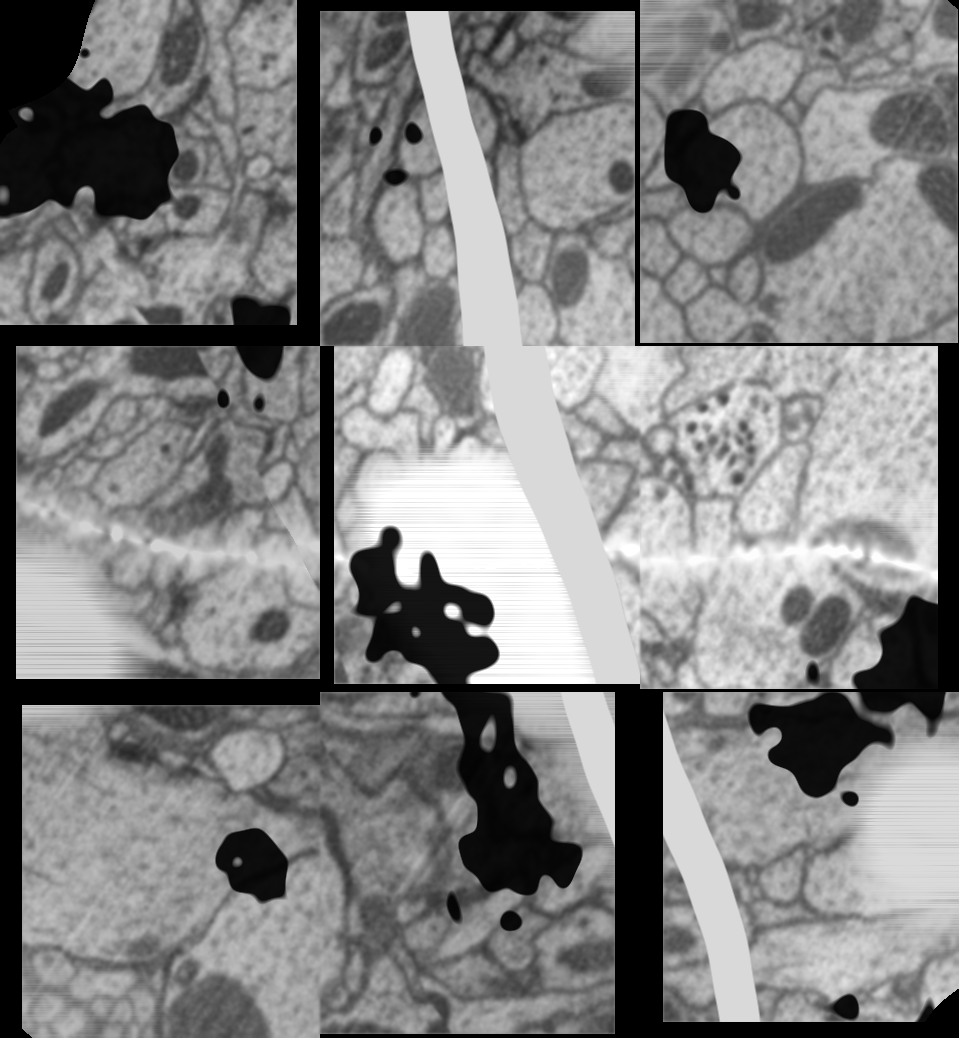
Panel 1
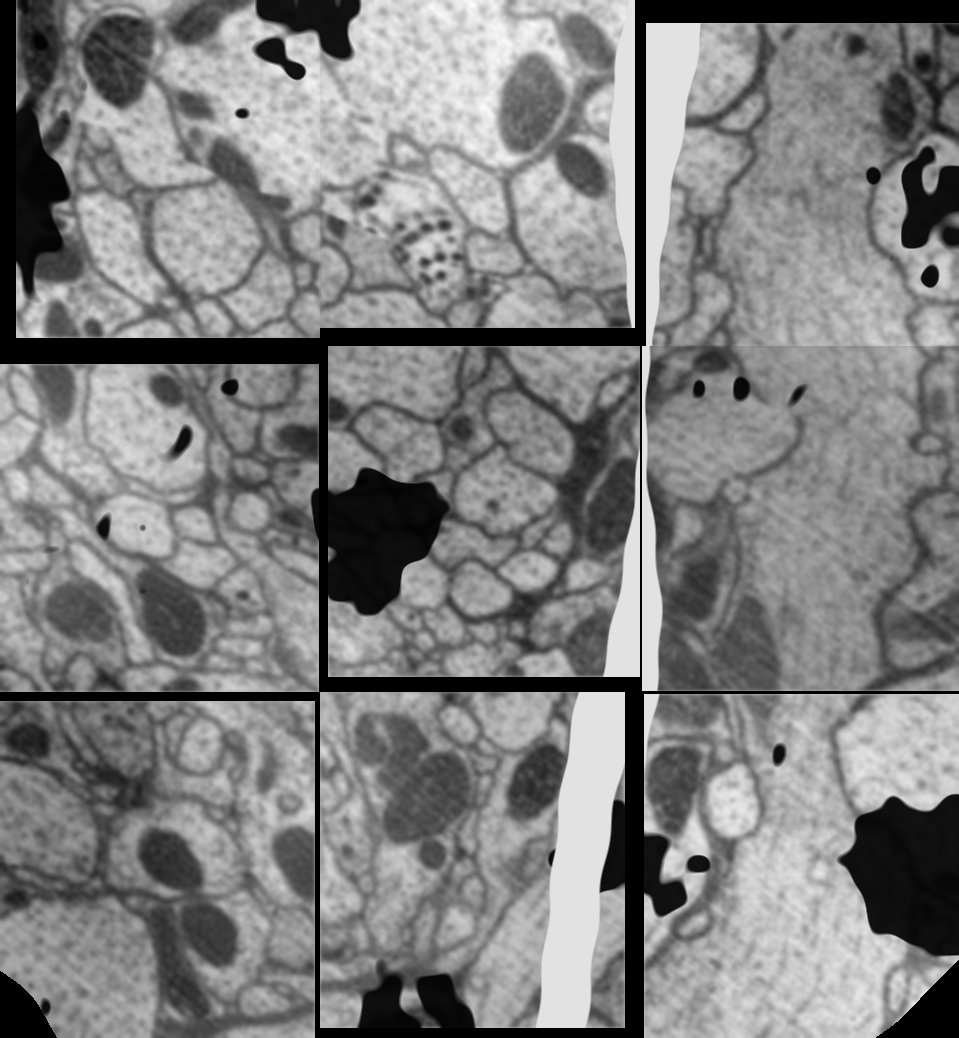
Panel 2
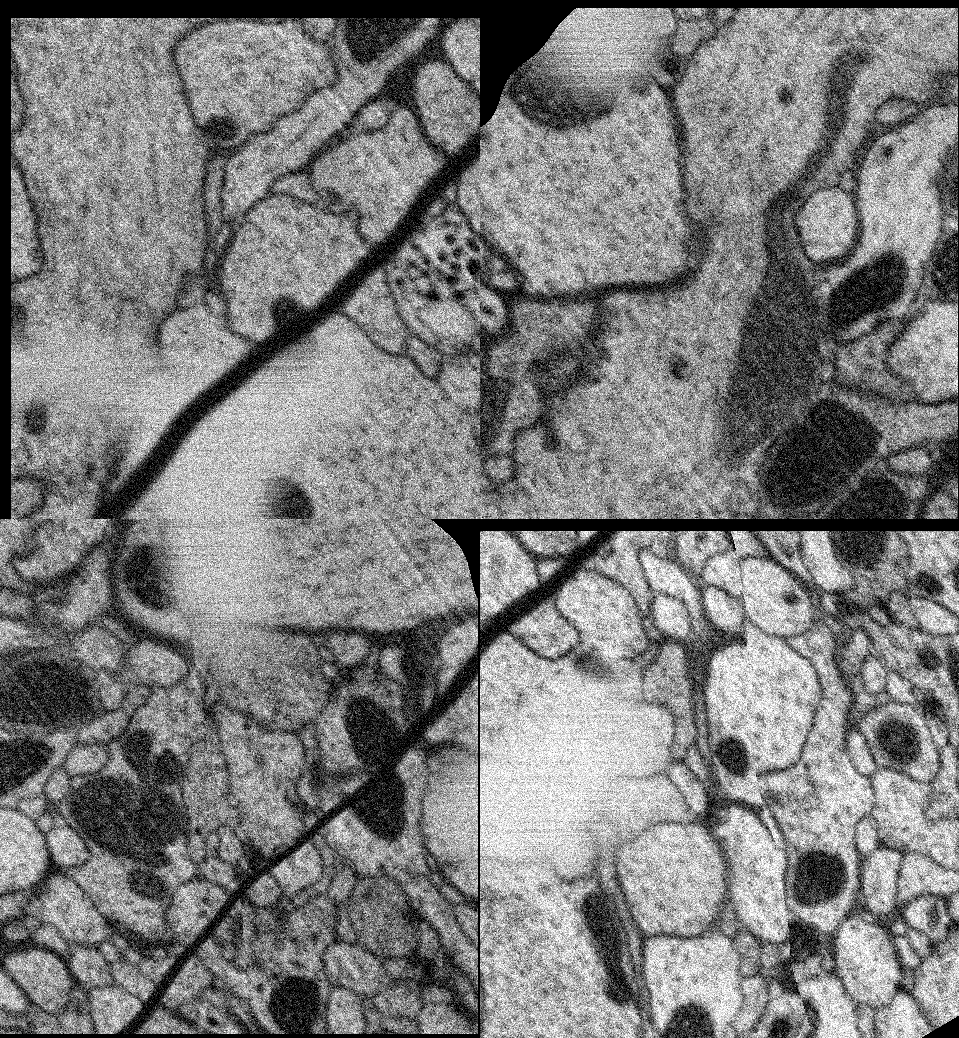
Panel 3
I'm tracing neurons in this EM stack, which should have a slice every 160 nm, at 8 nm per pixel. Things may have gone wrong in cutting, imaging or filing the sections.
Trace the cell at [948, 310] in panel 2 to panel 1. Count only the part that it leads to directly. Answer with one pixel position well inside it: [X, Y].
[781, 880]

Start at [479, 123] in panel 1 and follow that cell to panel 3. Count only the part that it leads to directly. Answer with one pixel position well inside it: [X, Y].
[776, 602]

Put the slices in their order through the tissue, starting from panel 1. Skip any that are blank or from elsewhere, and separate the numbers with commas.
1, 2, 3

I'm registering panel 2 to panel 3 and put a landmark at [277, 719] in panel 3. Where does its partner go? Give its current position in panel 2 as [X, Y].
[294, 902]

